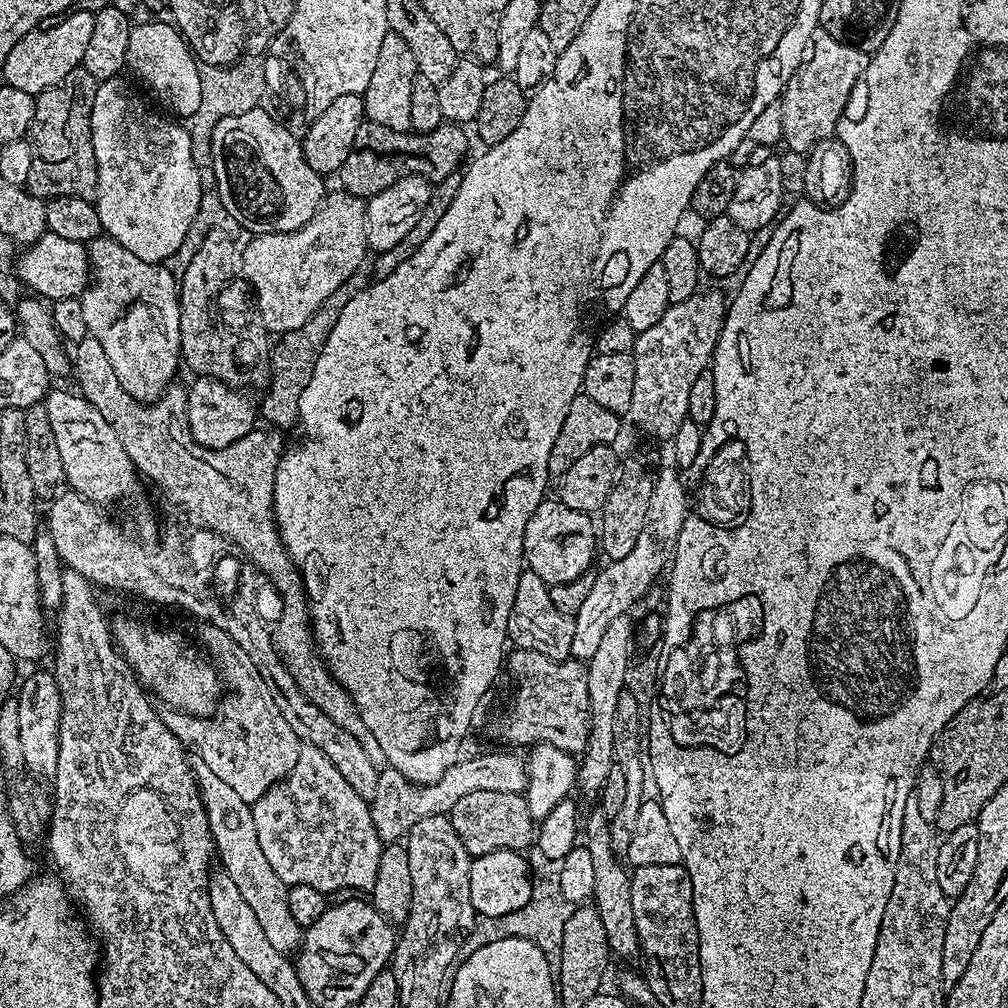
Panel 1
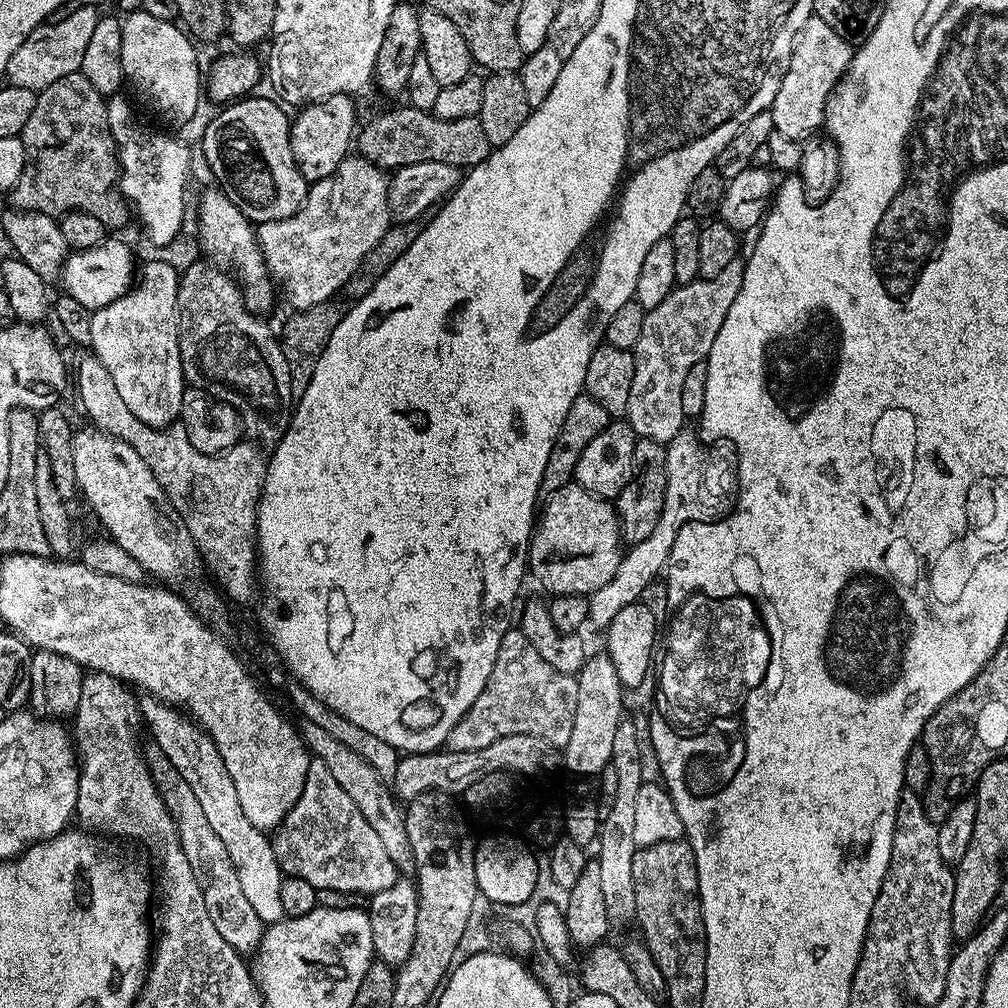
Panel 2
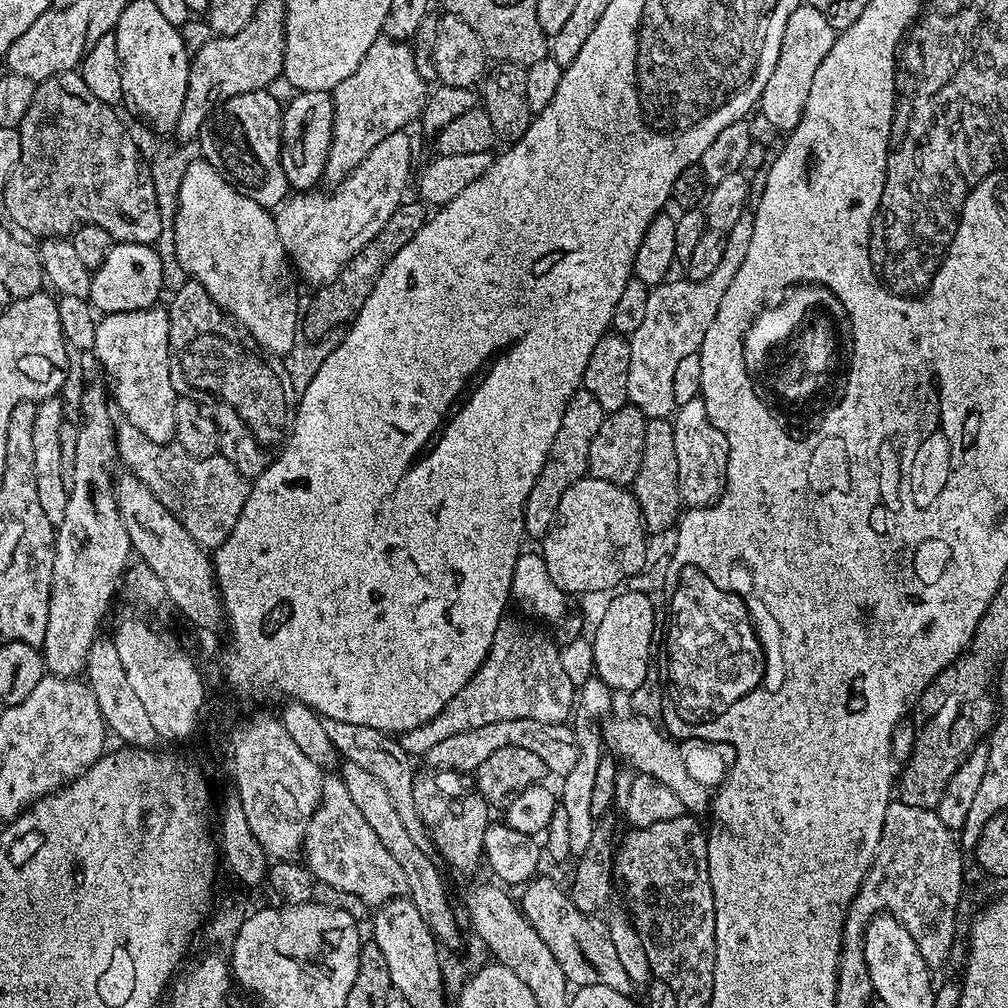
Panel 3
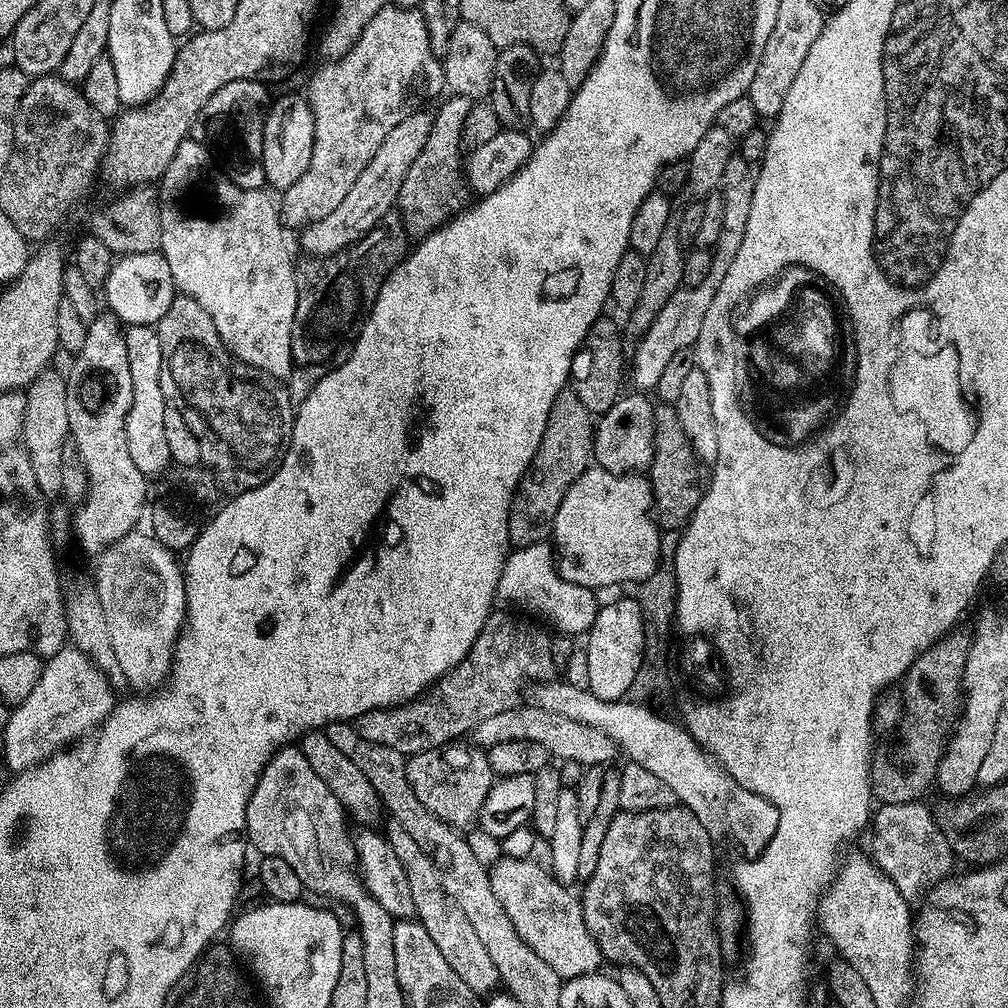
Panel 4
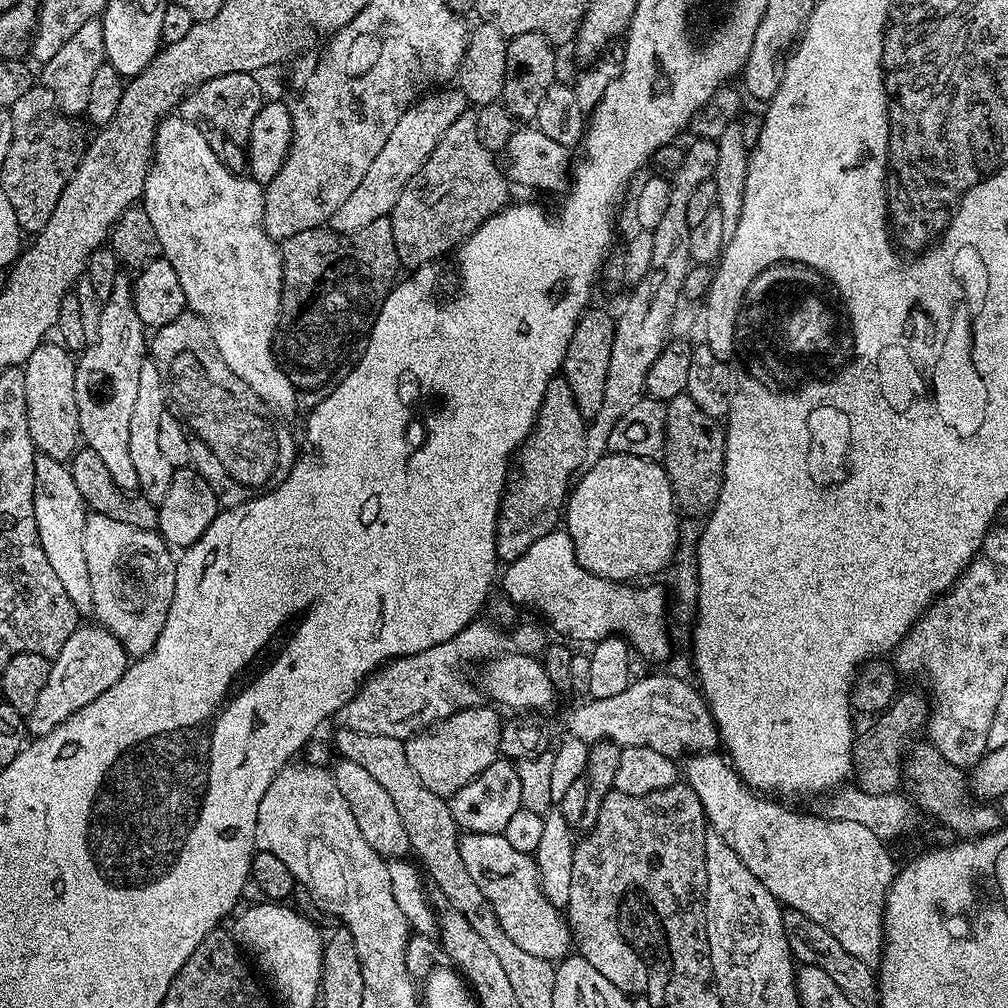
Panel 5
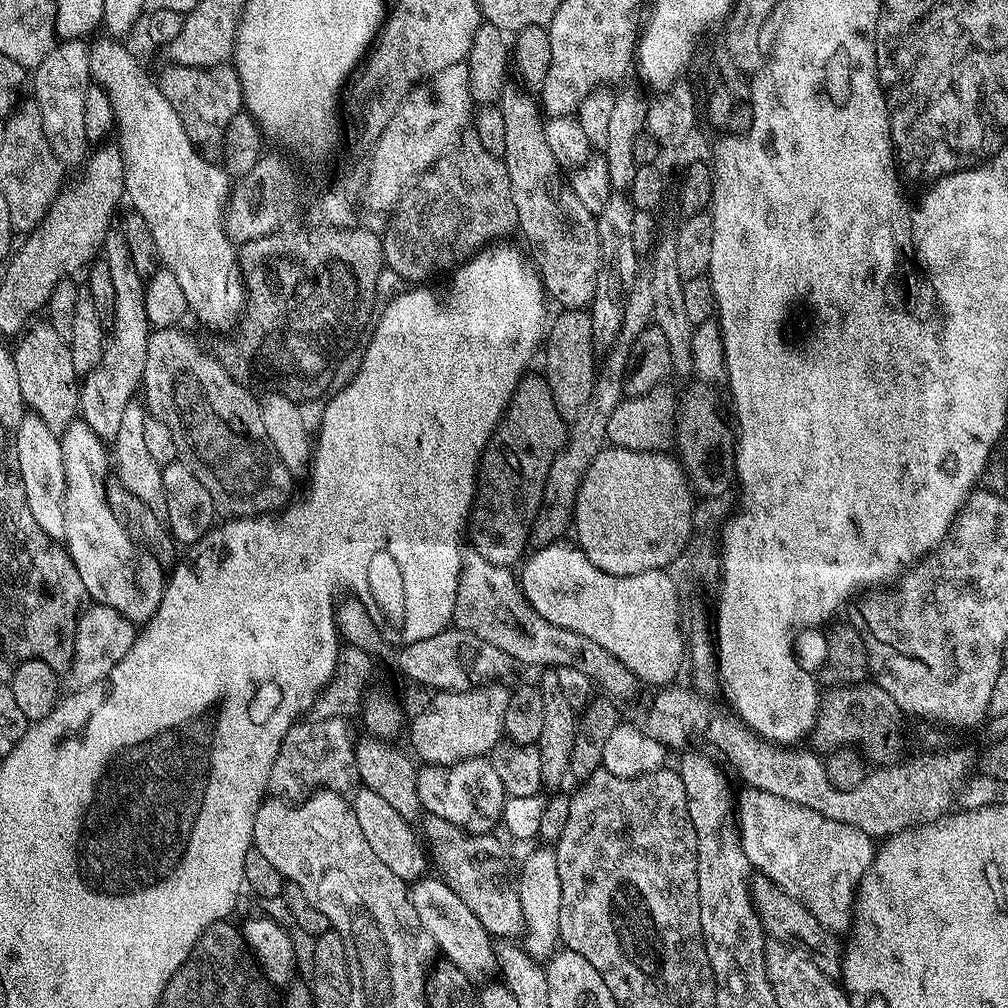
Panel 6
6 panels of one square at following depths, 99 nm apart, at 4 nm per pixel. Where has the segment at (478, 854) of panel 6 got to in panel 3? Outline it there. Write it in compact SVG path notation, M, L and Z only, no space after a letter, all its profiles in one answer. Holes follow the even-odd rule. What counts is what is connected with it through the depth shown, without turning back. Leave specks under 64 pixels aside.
M533 878L523 885L521 896L518 896L520 911L526 922L538 930L538 938L550 946L550 954L562 966L562 974L566 974L569 985L585 988L586 986L610 986L610 990L618 990L618 994L632 996L634 984L622 970L618 962L617 951L610 940L607 923L595 915L578 910L572 904L567 891L559 888L552 880Z

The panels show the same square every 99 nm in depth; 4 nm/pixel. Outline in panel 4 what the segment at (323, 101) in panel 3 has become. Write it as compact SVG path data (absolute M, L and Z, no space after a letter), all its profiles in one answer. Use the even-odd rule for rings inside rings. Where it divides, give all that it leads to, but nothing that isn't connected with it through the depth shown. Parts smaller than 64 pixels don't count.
M288 92L271 101L270 107L264 113L264 129L262 130L262 154L260 165L264 171L264 182L269 189L283 190L294 186L302 174L310 166L312 153L312 139L314 126L312 125L312 111L308 108L307 95Z

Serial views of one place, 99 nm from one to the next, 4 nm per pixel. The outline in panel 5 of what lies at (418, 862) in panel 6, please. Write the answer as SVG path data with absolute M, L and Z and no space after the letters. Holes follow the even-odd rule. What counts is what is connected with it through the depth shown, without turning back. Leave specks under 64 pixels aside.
M337 759L336 768L331 769L334 782L338 782L338 790L342 798L346 798L346 806L350 806L350 814L354 814L354 822L358 822L358 830L362 830L362 838L370 842L370 846L385 861L403 860L410 852L410 838L406 834L406 826L402 826L402 818L398 818L398 810L386 789L358 762Z

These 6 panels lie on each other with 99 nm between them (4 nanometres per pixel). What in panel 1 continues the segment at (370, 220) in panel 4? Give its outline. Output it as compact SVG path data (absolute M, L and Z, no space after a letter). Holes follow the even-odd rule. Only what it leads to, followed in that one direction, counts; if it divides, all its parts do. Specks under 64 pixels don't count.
M343 190L329 191L320 204L319 210L302 226L293 232L271 232L256 234L242 248L244 273L252 283L252 291L256 294L256 304L260 307L262 322L269 333L283 334L290 330L298 330L298 326L315 314L319 307L326 302L330 294L346 282L364 263L364 252L369 251L367 240L367 210L361 197Z

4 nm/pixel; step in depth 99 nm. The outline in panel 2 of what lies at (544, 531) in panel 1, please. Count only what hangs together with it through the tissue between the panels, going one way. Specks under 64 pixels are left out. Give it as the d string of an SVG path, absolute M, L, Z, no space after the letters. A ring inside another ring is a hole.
M575 482L555 488L547 499L543 501L542 511L532 530L532 539L528 542L527 567L553 597L587 597L606 586L620 565L622 537L616 509L609 501L590 494Z

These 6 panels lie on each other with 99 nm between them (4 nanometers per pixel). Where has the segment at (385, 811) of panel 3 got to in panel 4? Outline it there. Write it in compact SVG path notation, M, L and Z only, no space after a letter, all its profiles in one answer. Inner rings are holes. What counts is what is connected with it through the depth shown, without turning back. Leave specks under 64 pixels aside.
M389 819L387 823L388 845L390 850L394 850L398 862L402 862L402 870L406 870L406 882L410 882L410 898L414 898L415 919L426 928L439 952L446 958L447 965L473 993L491 993L499 989L501 983L498 966L494 966L486 945L479 940L478 933L474 931L474 925L468 921L466 914L462 914L462 910L458 910L458 902L454 902L454 898L446 894L446 886L442 886L442 878L438 878L438 870L426 854L426 850L422 850L422 846L418 846L418 842L414 842L414 838L406 834L406 829L398 821Z

